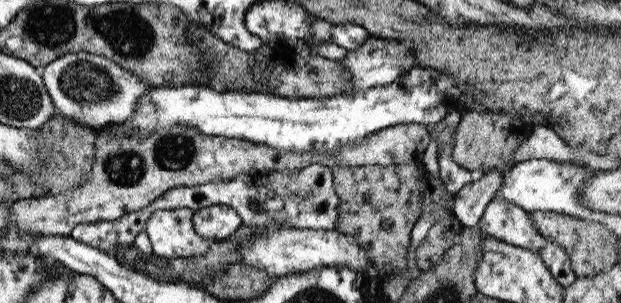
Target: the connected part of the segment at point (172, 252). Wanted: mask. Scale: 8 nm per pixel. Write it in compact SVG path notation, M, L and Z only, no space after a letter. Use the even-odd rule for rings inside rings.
M158 210L145 225L153 253L162 258L196 257L207 254L218 239L204 239L193 228L194 210Z

